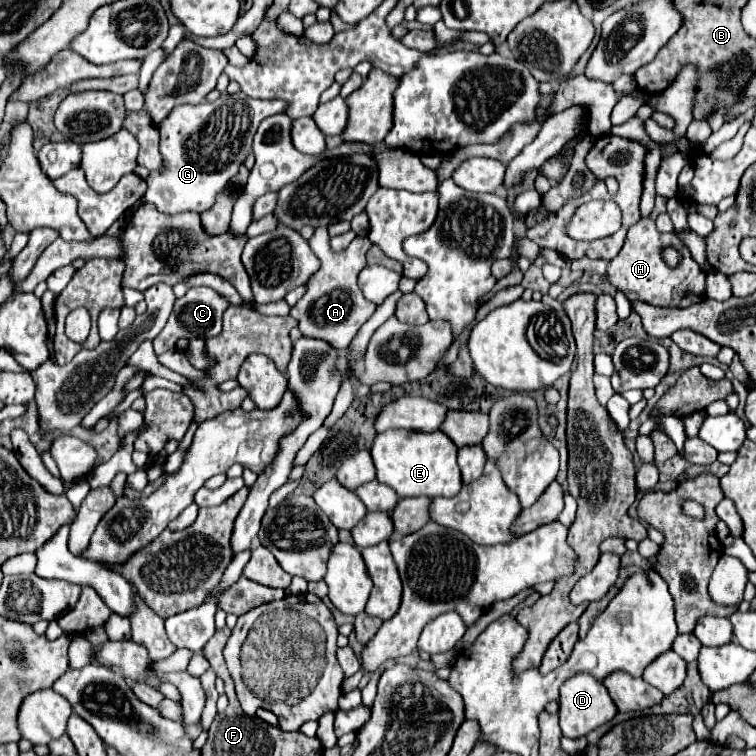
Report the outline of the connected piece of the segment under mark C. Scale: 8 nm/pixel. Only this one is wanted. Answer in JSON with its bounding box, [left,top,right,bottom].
[153,287,231,353]

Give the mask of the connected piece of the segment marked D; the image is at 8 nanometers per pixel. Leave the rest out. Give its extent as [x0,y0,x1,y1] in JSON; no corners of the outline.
[559,673,617,737]

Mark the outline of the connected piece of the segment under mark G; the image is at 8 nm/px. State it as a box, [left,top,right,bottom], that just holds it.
[145,93,285,215]

